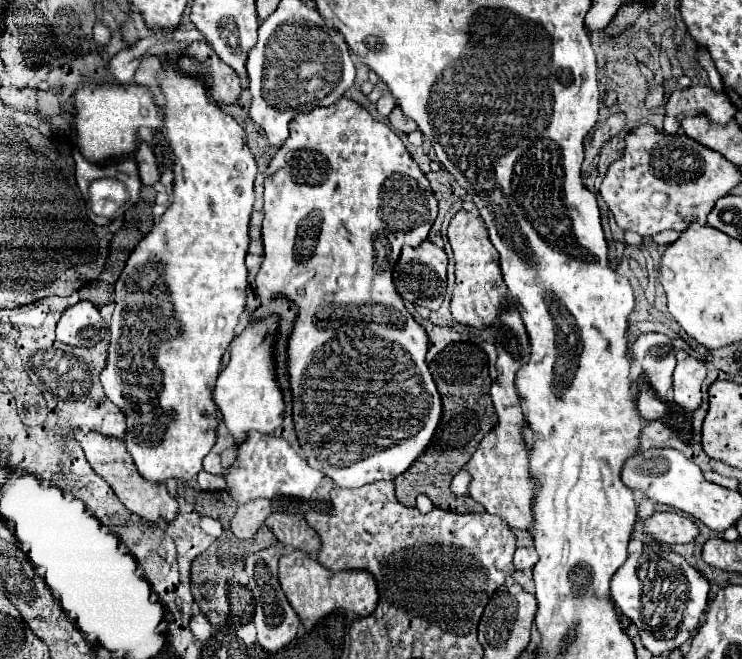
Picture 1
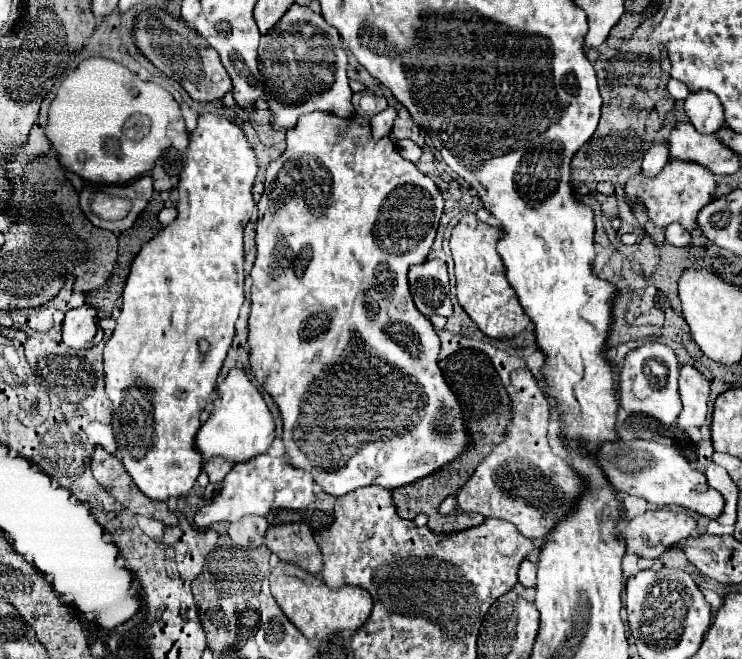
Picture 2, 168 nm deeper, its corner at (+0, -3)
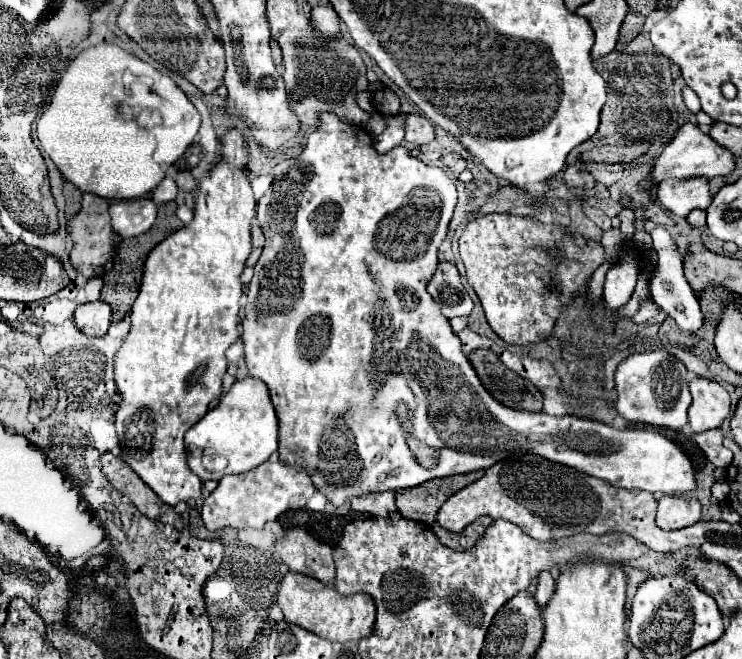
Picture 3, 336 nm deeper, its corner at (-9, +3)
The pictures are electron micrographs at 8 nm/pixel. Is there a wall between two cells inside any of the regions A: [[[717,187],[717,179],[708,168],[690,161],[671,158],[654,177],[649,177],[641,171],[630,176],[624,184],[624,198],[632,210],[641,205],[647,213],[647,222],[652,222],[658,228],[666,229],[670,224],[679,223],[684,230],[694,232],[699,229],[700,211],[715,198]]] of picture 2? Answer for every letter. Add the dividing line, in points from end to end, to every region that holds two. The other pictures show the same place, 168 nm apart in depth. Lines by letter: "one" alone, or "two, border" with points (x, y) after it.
A: one

